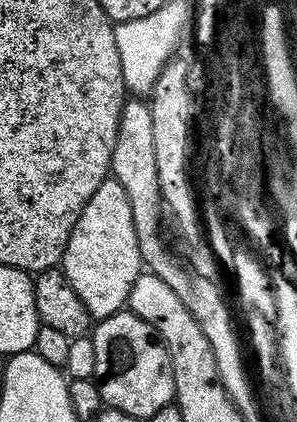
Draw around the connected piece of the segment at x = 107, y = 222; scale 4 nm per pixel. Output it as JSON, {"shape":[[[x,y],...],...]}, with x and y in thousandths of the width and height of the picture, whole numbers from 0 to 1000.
{"shape":[[[364,422],[313,450],[313,469],[286,479],[259,536],[246,536],[232,573],[212,595],[205,642],[259,687],[259,706],[286,716],[286,735],[323,761],[418,737],[448,668],[475,652],[481,614],[461,583],[461,545],[448,545],[448,498],[434,488],[434,460],[421,460],[407,431]]]}

